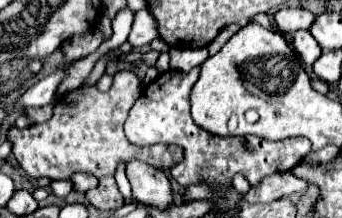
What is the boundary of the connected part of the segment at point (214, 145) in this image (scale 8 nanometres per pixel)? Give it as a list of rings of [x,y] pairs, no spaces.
[[[195,67],[189,73],[179,73],[179,71],[161,73],[151,85],[145,87],[145,91],[131,107],[129,117],[125,121],[125,135],[135,145],[175,143],[183,147],[183,161],[175,163],[175,167],[169,169],[177,183],[187,187],[197,183],[205,175],[207,183],[211,183],[213,187],[223,187],[231,183],[235,173],[243,173],[251,185],[257,185],[267,175],[291,171],[309,153],[311,143],[307,143],[307,139],[303,137],[291,137],[281,141],[267,141],[255,135],[219,137],[197,127],[189,111],[191,107],[189,93],[197,77],[199,77],[199,67]]]

